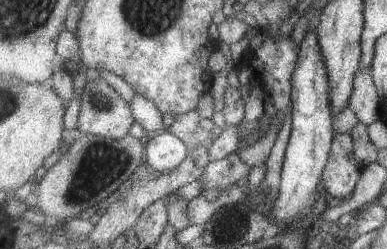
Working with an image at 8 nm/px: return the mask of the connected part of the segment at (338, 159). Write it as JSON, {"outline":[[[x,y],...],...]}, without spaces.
{"outline":[[[336,133],[334,144],[323,173],[321,186],[333,198],[349,198],[355,192],[362,177],[363,164],[354,154],[354,136],[352,133]]]}

